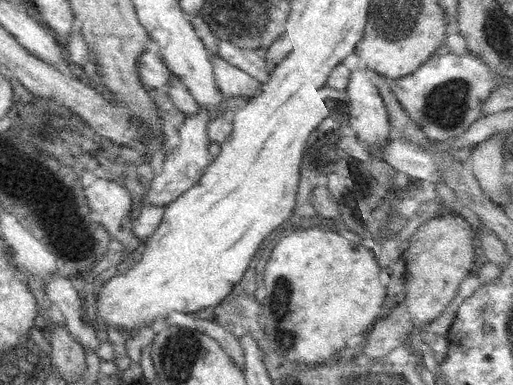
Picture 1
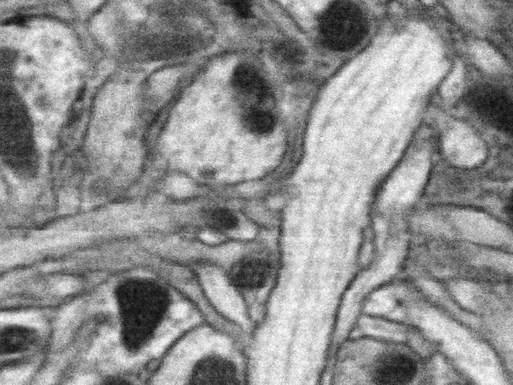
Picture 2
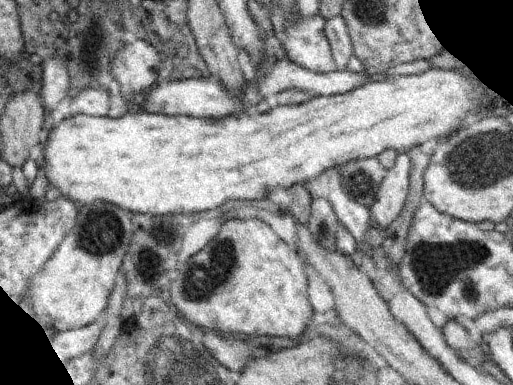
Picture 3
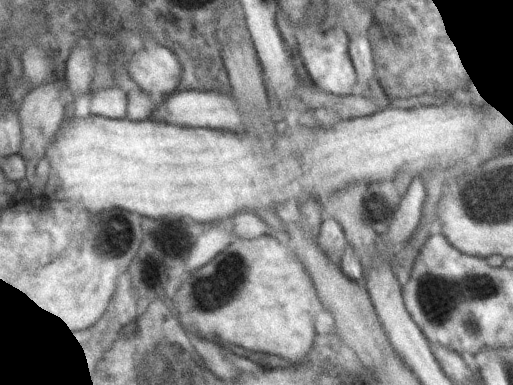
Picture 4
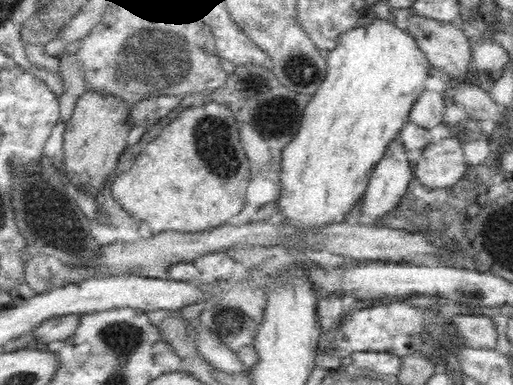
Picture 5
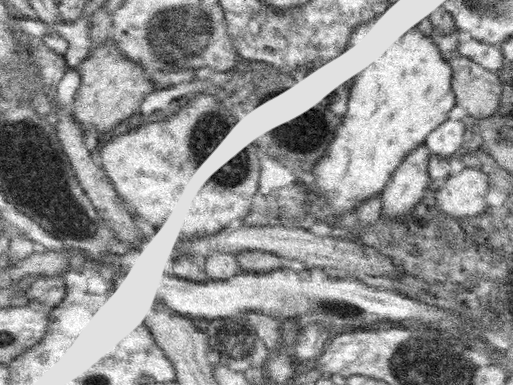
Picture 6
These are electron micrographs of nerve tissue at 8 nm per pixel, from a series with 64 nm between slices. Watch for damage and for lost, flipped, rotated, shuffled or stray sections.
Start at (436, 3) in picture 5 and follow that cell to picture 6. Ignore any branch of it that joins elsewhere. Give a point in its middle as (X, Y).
(491, 58)

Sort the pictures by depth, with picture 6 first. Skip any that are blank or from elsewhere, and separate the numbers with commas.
6, 5, 4, 3, 2, 1

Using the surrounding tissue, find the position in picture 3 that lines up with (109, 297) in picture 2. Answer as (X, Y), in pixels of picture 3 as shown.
(448, 297)

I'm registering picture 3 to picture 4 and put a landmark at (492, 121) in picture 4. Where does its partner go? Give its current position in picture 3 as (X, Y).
(473, 85)

